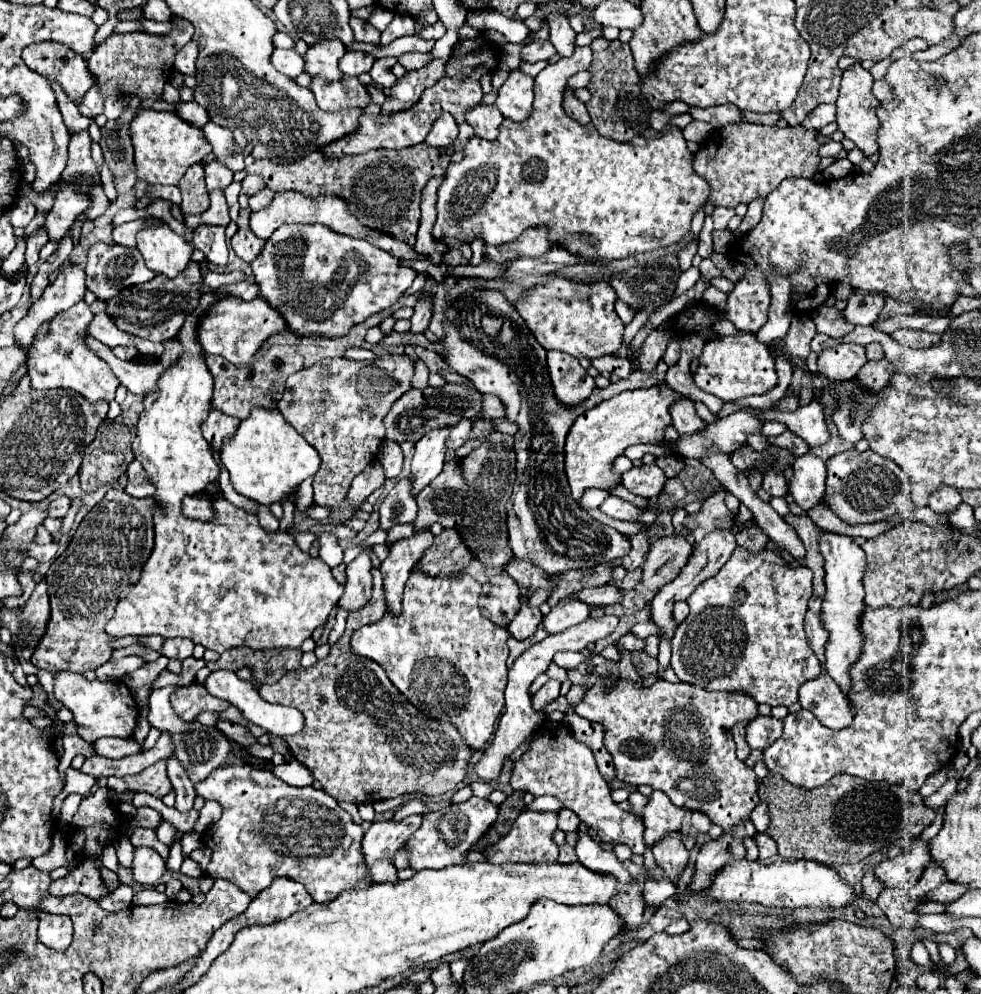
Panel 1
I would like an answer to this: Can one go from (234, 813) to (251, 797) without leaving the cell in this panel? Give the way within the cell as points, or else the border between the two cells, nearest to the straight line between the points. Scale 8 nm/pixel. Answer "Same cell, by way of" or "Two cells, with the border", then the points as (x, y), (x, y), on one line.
Same cell, by way of (240, 803)

